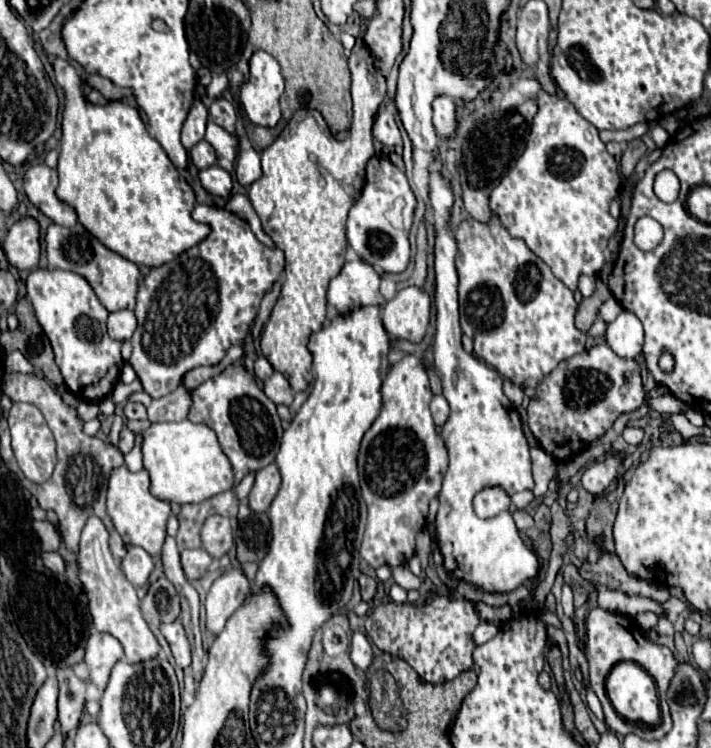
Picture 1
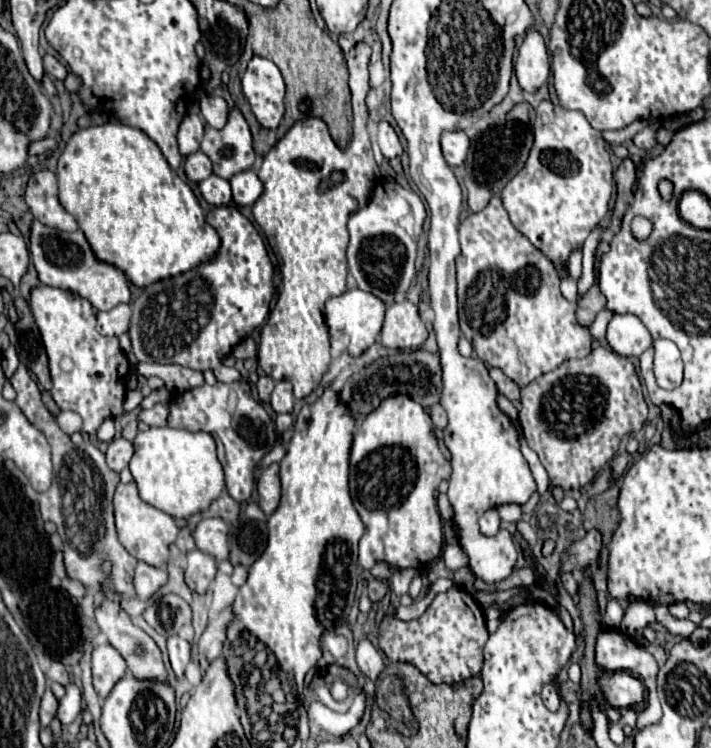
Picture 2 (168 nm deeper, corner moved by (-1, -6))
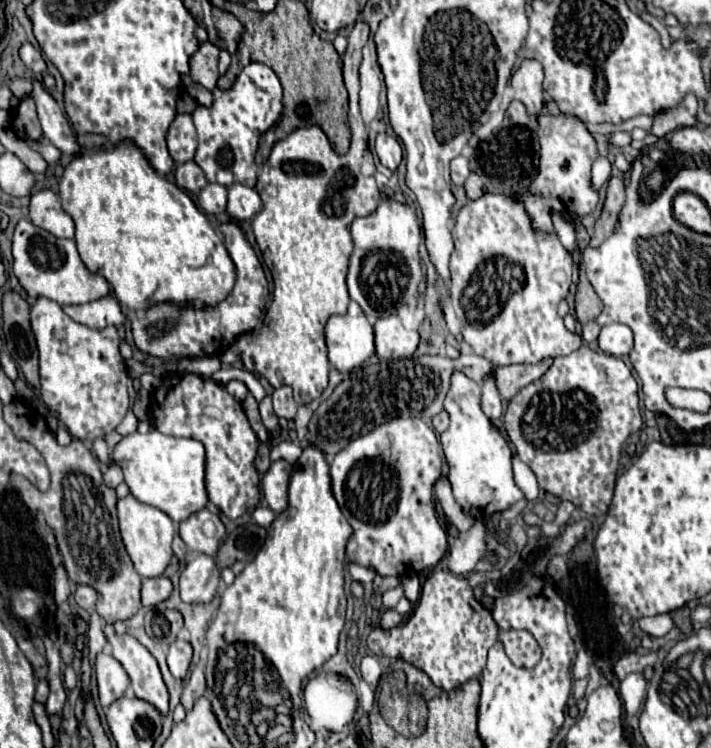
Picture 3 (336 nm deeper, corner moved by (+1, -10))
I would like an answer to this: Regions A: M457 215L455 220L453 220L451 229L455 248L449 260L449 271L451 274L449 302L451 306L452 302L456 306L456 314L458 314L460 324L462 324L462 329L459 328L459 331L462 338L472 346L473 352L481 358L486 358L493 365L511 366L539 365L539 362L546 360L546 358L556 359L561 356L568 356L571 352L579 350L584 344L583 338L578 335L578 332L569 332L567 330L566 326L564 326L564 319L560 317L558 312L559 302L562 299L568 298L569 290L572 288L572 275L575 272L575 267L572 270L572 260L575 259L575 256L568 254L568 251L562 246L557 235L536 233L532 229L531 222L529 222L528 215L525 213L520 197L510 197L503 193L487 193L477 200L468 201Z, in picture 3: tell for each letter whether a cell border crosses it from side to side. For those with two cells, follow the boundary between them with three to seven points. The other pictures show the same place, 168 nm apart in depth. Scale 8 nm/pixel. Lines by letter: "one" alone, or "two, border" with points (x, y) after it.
A: one

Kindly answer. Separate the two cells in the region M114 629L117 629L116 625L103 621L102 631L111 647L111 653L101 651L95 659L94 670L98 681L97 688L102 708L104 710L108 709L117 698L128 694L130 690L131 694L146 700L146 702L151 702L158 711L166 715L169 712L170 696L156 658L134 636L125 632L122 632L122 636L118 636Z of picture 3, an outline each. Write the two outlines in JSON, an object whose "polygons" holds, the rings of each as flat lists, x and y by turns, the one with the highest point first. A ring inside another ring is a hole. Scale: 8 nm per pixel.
{"polygons":[[[103,621,102,631,111,647,111,655,120,662,124,667,125,673,128,673,129,681,131,683,130,692,131,694,146,700,146,702,151,702,153,706,156,706,156,709,160,711,163,715,166,715,169,712,169,701,170,696,167,690,167,686,162,679,162,674,160,671,158,662,156,658,150,654,150,651,144,647,140,641,131,634,122,632,122,636,116,634,117,626,109,624,109,622]],[[101,651,96,655,95,674,99,701,104,710,121,696,128,694,131,683,124,667,111,655]]]}

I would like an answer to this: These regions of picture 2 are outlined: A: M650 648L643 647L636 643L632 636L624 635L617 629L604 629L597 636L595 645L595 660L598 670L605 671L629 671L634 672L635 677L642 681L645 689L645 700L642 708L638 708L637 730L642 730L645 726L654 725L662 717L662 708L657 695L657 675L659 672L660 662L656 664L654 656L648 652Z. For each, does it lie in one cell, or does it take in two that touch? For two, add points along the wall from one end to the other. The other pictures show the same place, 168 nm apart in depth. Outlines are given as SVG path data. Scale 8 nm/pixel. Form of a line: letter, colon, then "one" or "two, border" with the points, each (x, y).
A: one

